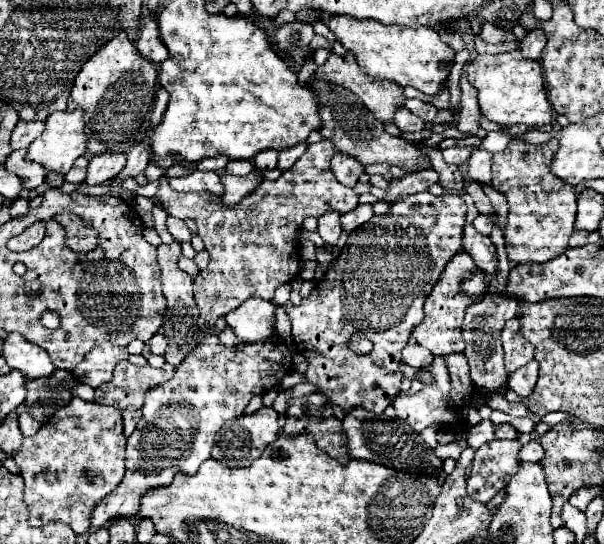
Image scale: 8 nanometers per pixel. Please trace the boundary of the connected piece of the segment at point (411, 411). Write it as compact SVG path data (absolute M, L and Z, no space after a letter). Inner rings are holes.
M435 356L433 366L429 368L433 372L435 384L423 386L423 390L407 396L399 396L393 402L393 408L397 410L397 416L407 422L415 432L421 432L427 426L437 428L461 428L461 422L453 416L447 416L445 410L451 402L451 380L447 374L445 356Z

